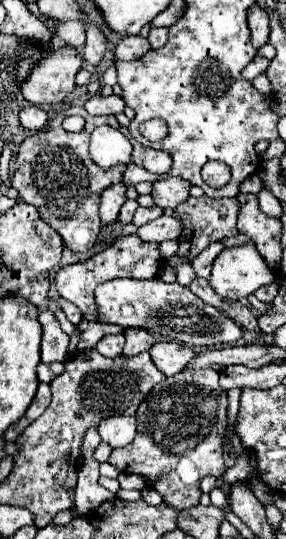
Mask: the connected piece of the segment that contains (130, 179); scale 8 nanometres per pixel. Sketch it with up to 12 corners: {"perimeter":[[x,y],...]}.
{"perimeter":[[128,164],[124,184],[156,182],[162,176],[150,174],[144,168]]}

